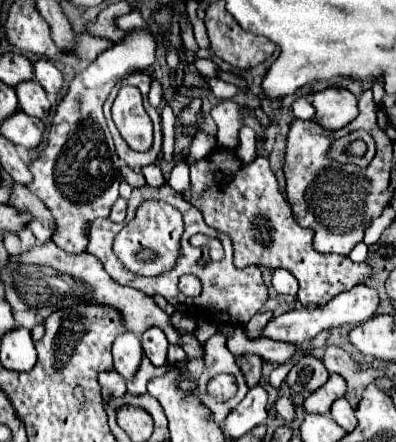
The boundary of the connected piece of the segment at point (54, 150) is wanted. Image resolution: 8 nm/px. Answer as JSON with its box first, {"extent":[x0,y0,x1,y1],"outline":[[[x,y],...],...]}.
{"extent":[29,30,157,254],"outline":[[[135,30],[125,40],[99,54],[99,58],[91,62],[87,70],[77,74],[63,102],[55,110],[49,146],[37,160],[29,164],[29,170],[35,178],[29,190],[45,200],[57,224],[53,242],[71,254],[87,250],[89,222],[101,216],[109,216],[111,206],[119,198],[121,166],[103,116],[103,102],[119,80],[155,62],[155,48],[157,36],[153,36],[149,30]]]}

